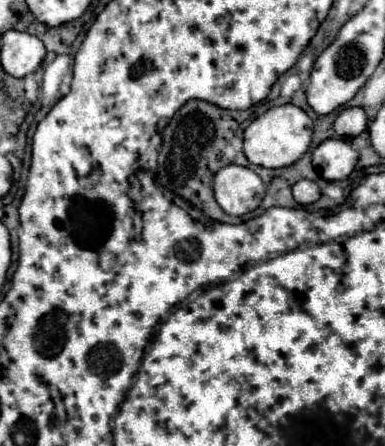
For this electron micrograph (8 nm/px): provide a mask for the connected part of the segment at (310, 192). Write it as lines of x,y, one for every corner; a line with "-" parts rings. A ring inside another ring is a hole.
299,180
297,184
293,184
293,198
301,204
301,206
307,206
307,204
313,204
317,202
321,196
319,188
315,182
311,180

